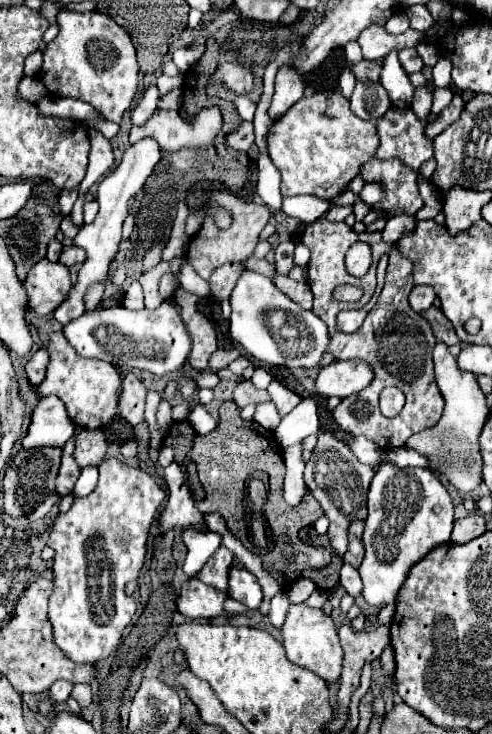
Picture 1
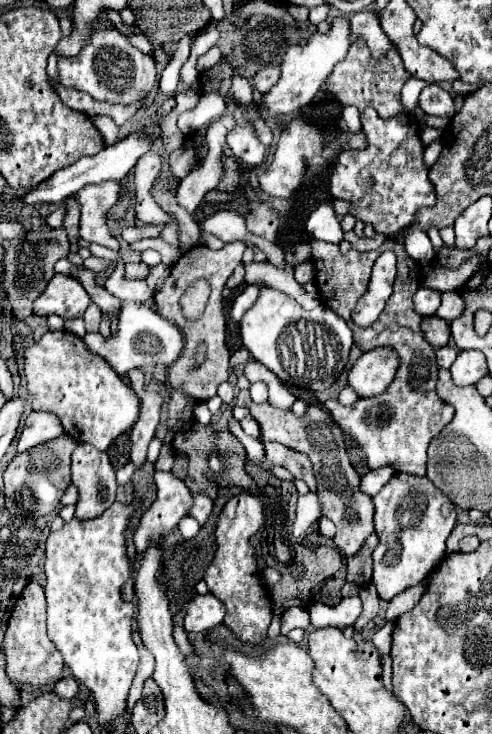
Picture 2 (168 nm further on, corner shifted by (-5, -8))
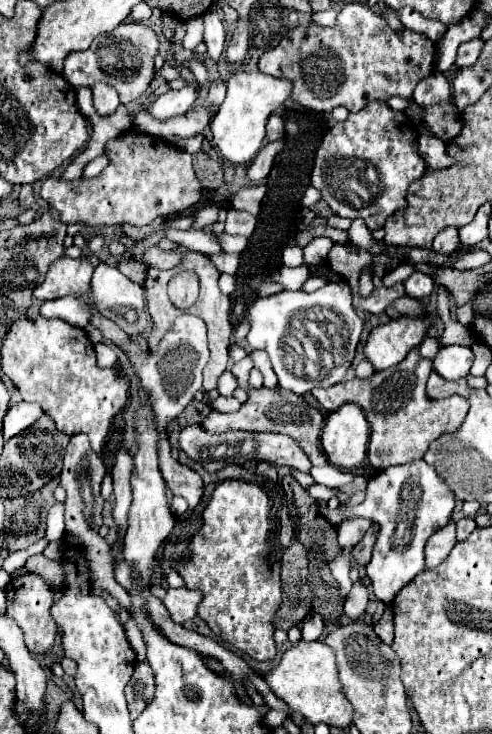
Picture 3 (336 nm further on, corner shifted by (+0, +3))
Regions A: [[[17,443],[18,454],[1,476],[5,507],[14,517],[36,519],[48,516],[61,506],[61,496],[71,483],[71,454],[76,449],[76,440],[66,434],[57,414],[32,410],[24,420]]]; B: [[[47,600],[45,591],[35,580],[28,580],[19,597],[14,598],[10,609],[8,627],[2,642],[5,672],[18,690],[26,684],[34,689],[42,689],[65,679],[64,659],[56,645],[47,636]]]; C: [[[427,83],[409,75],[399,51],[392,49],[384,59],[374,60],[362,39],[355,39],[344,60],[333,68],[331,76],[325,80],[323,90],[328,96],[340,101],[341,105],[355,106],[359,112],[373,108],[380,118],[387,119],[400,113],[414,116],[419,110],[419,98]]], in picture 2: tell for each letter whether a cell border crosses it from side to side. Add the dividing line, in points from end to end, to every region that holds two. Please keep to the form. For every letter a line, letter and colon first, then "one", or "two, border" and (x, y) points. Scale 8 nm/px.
A: two, border (65, 434), (41, 443), (18, 453)
B: one
C: two, border (410, 76), (400, 88), (399, 103), (402, 112)

